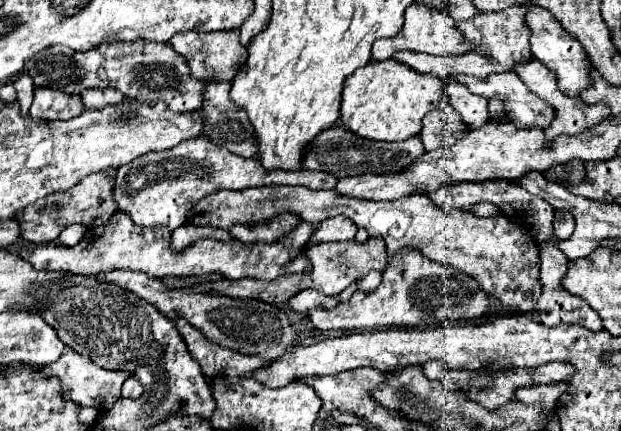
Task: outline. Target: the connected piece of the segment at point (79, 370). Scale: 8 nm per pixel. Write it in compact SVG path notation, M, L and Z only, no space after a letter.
M72 349L66 351L50 367L42 367L42 371L50 371L54 377L58 377L62 381L62 391L64 391L66 399L70 399L74 403L80 403L82 407L96 407L102 413L110 411L112 405L120 399L120 387L132 375L128 371L106 371L106 369L94 365L88 357L84 357L84 355L80 355Z

